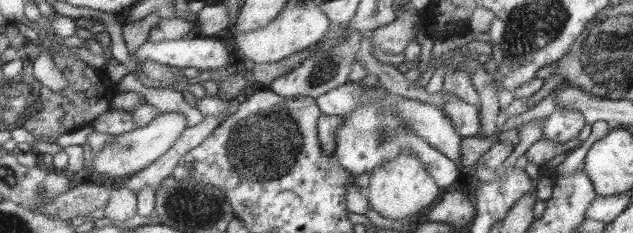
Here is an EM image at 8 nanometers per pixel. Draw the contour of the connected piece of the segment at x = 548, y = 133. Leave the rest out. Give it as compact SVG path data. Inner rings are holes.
M556 106L554 113L542 124L542 138L562 145L576 138L587 123L580 111L568 111Z

